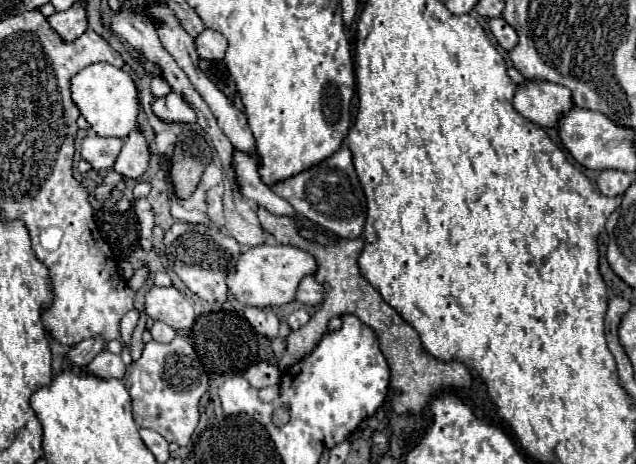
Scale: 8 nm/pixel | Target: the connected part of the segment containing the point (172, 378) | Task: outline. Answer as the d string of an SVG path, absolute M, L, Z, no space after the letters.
M178 335L166 345L158 341L146 343L140 359L132 363L130 383L136 425L148 427L160 433L166 441L176 441L180 447L188 445L190 435L200 419L200 397L204 391L208 391L208 375L192 347L192 341L184 335Z

